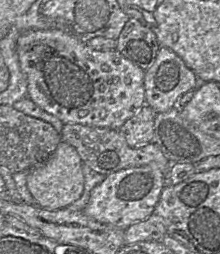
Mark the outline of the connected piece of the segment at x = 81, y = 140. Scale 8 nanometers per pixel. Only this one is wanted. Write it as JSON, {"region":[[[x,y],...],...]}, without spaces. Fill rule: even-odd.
{"region":[[[67,123],[64,124],[60,136],[61,141],[70,144],[77,150],[83,164],[89,166],[99,174],[108,175],[121,169],[155,163],[165,175],[171,166],[156,144],[151,142],[131,147],[120,134],[119,130],[116,129]]]}

